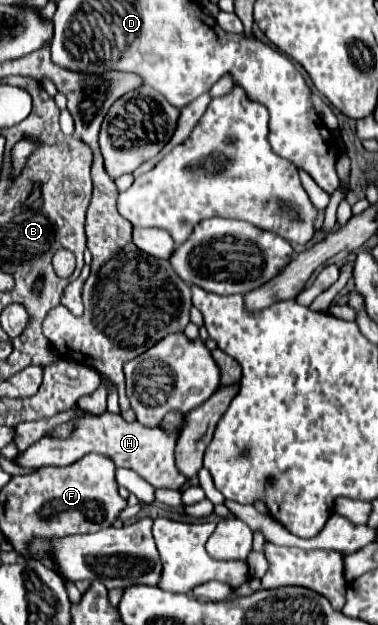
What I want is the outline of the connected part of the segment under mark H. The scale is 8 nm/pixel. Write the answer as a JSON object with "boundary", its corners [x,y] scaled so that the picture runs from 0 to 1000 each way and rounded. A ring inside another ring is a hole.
{"boundary":[[[228,659],[228,666],[217,666],[212,675],[201,675],[201,685],[185,698],[175,701],[111,701],[101,704],[95,710],[85,710],[53,733],[42,733],[42,739],[53,746],[69,746],[69,749],[106,749],[106,746],[180,746],[190,739],[201,739],[206,733],[217,733],[222,726],[233,723],[259,723],[259,726],[280,726],[291,730],[312,749],[339,749],[339,752],[354,752],[365,762],[376,762],[386,771],[397,771],[407,781],[481,781],[497,765],[466,749],[460,742],[460,717],[466,717],[466,704],[471,704],[471,694],[444,694],[429,682],[413,682],[413,685],[386,685],[376,682],[370,675],[333,675],[317,662],[291,662],[291,659],[275,659],[275,662],[238,662]]]}

